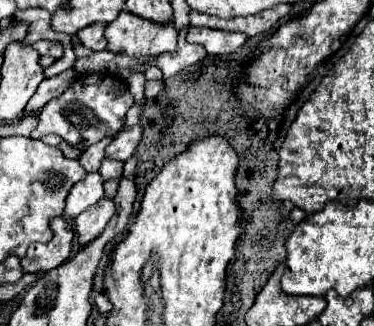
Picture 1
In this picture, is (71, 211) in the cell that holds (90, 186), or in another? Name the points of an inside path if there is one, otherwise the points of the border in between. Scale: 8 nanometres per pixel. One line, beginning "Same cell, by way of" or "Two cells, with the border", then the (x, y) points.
Same cell, by way of (86, 202)

